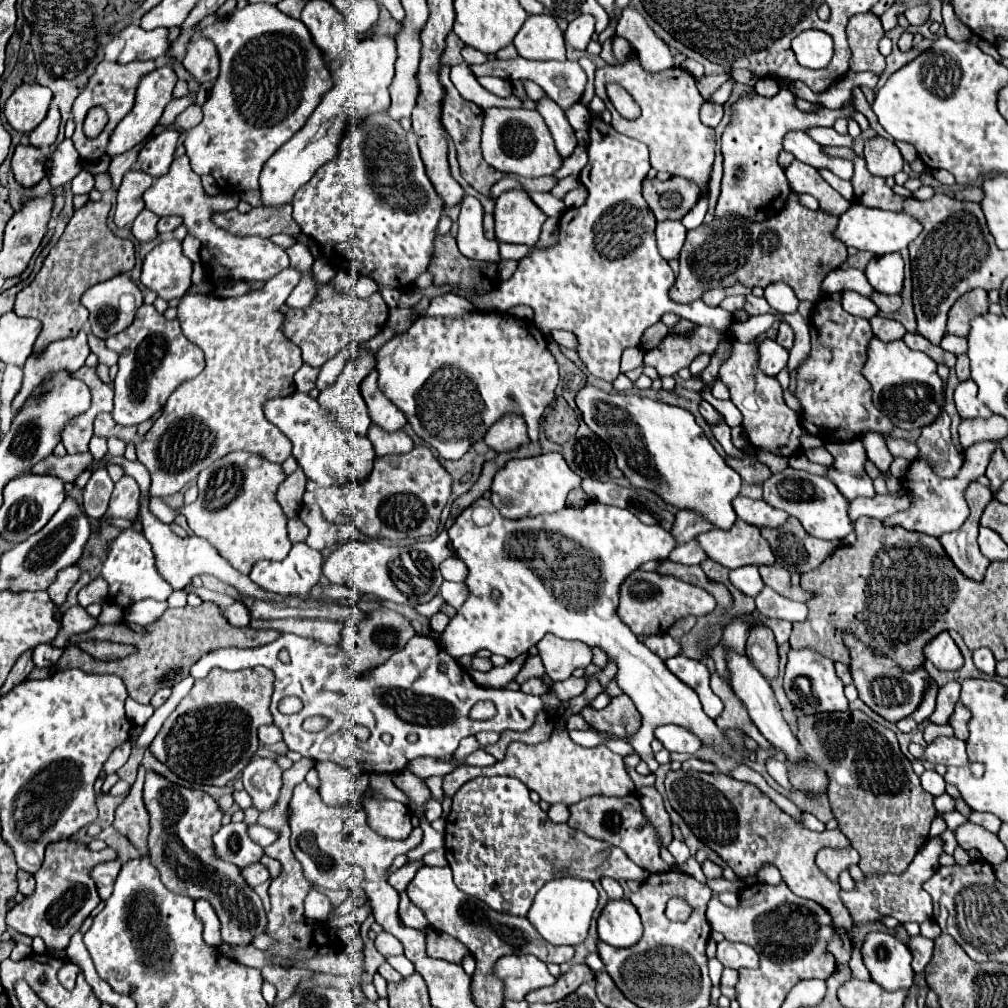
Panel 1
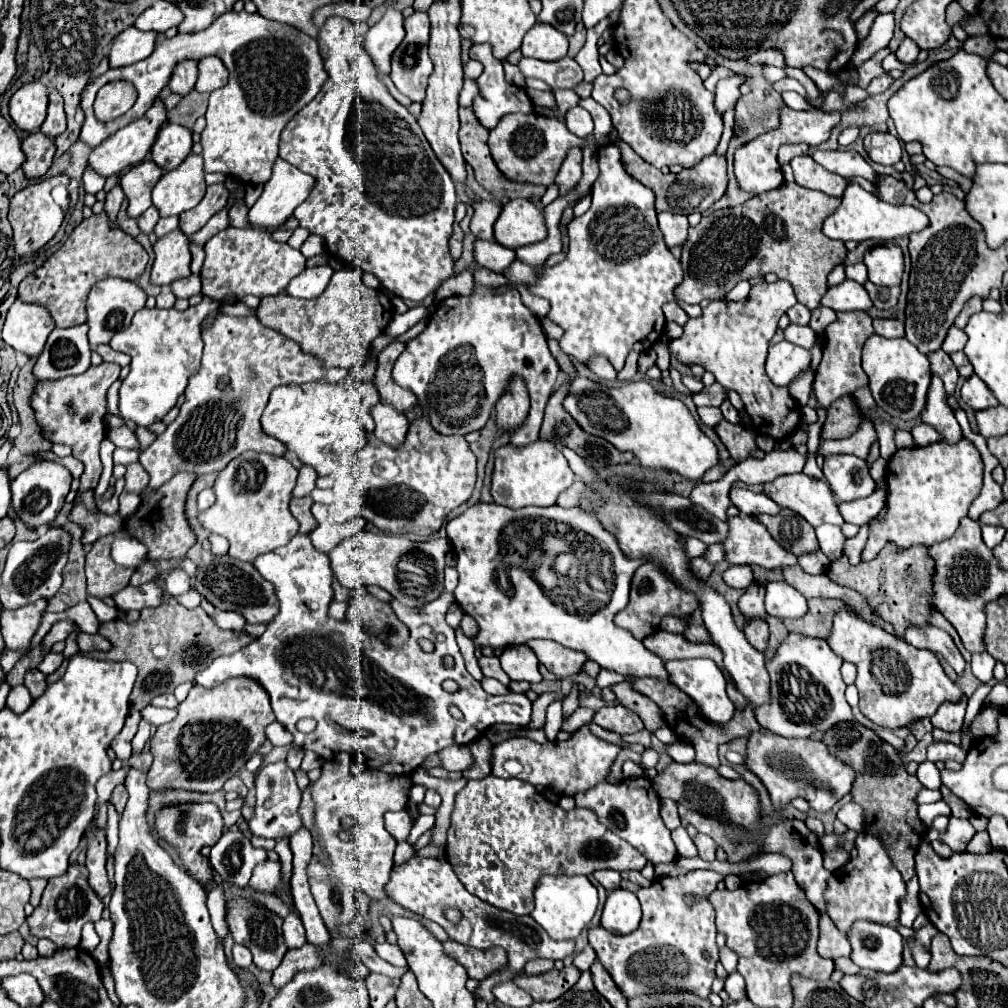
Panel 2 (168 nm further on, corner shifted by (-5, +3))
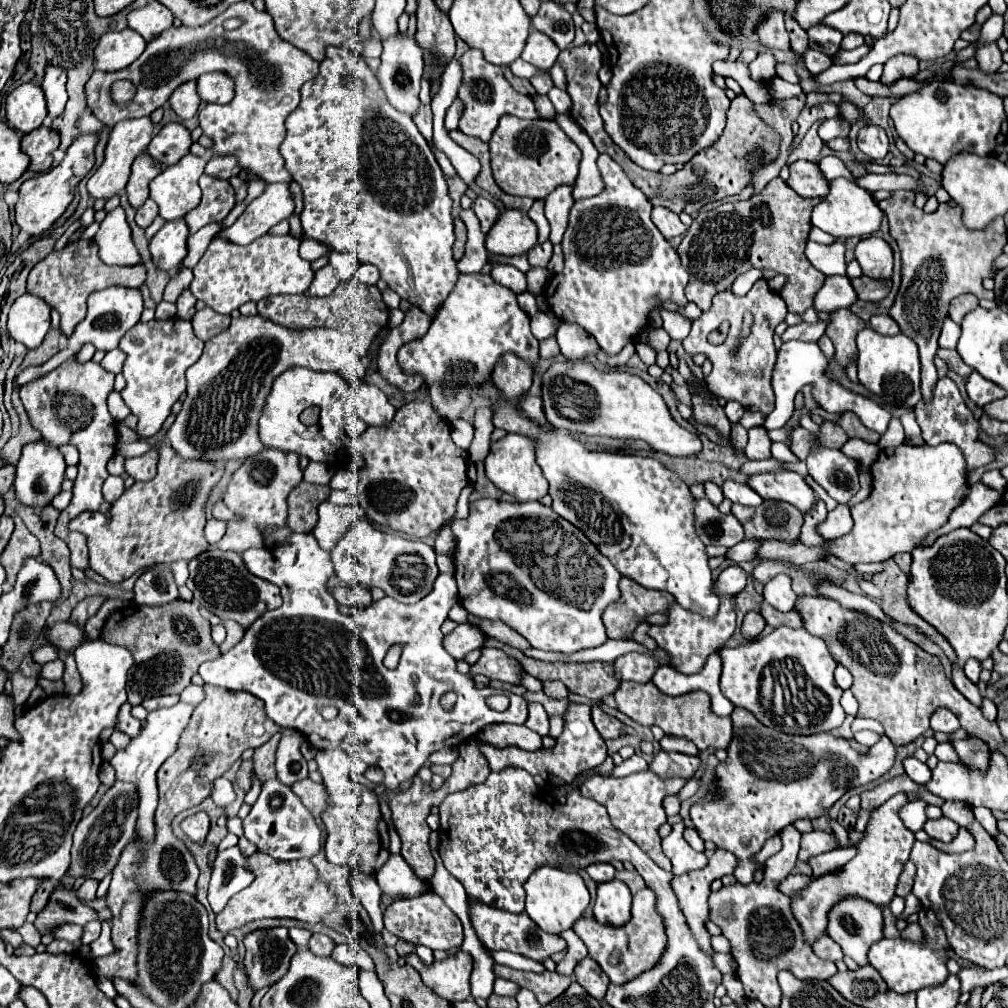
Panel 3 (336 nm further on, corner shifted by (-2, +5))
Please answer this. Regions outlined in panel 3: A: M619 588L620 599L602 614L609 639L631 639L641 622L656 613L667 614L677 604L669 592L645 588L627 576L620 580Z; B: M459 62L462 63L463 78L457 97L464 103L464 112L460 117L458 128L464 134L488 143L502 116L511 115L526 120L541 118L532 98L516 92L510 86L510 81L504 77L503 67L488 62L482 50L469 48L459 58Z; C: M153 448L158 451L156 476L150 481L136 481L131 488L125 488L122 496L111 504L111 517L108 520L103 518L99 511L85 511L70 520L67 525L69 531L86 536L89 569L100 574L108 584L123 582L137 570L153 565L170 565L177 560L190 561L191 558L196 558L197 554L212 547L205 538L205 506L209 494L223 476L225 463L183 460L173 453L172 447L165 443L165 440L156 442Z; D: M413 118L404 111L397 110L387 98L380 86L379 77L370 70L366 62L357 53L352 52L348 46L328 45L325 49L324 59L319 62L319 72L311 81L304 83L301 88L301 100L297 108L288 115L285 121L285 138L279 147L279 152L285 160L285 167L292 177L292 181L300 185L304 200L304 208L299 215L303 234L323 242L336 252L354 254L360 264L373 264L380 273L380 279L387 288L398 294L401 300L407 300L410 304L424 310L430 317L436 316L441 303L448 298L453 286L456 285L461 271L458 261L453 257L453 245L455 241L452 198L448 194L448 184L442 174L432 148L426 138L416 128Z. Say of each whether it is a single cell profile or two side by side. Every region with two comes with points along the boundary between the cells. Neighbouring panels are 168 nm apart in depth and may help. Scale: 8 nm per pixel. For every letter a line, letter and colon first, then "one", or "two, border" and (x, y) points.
A: one
B: one
C: one
D: one

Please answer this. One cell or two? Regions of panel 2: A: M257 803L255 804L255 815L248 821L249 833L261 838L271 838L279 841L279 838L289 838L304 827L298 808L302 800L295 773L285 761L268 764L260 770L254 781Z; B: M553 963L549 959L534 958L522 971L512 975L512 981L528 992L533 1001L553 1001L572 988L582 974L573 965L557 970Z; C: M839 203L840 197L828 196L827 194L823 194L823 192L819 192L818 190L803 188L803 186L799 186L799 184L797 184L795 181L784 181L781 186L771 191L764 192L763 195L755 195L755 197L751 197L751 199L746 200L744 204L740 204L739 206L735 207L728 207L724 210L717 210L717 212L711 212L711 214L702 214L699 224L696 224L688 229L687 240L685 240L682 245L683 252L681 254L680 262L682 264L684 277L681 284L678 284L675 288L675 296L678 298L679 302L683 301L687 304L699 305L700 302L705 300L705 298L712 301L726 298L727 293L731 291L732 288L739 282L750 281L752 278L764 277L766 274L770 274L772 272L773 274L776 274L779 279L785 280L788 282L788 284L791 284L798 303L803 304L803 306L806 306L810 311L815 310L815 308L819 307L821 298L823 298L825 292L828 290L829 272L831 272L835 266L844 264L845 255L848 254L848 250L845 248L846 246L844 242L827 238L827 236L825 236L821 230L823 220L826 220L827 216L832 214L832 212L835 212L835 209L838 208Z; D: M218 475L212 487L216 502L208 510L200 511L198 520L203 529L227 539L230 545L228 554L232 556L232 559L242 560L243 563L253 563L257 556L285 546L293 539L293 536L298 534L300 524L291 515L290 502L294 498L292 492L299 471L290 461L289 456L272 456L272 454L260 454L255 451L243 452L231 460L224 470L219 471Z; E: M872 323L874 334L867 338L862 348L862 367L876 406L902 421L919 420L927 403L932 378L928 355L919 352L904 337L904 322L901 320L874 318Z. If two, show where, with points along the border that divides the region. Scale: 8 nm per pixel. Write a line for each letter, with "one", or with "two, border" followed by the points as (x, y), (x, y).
A: one
B: two, border (553, 968), (532, 975), (525, 974), (523, 970)
C: one
D: one
E: two, border (874, 333), (888, 338), (903, 337)

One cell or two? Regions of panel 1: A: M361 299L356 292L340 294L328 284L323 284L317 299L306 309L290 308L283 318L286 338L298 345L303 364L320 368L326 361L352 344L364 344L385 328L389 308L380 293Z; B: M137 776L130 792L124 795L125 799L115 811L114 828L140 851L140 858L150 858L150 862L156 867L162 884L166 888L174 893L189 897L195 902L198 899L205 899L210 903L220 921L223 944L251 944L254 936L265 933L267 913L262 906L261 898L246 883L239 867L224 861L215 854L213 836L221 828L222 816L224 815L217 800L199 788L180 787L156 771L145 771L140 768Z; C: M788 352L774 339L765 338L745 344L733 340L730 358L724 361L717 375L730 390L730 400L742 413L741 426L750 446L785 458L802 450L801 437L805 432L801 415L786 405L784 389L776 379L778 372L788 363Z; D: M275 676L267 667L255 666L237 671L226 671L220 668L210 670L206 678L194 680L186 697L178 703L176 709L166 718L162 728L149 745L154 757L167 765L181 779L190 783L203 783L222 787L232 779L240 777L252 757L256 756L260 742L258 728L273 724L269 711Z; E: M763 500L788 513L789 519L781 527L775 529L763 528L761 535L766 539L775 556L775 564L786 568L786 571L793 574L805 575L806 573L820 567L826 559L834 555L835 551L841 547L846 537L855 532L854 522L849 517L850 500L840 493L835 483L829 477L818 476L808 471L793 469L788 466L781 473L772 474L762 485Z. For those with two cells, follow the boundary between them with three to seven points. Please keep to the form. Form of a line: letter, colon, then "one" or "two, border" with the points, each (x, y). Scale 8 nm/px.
A: one
B: two, border (145, 771), (142, 783), (142, 799), (148, 815), (146, 843), (149, 856)
C: two, border (755, 342), (757, 368), (766, 375), (775, 376)
D: one
E: two, border (789, 516), (795, 516), (813, 536), (825, 540), (834, 539), (841, 543)

